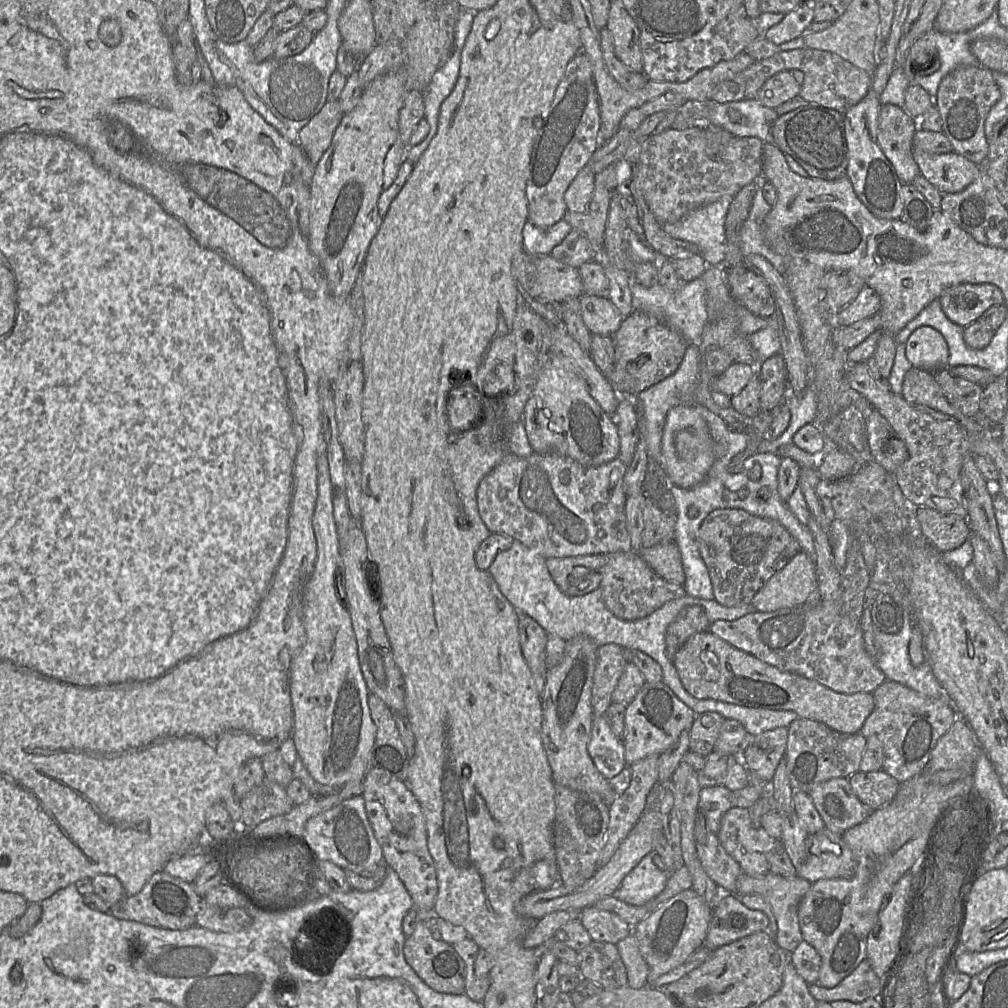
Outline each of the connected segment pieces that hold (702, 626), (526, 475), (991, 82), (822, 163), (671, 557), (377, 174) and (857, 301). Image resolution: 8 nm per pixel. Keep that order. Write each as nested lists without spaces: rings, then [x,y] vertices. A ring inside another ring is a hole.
[[[700,605],[683,608],[670,623],[666,631],[666,653],[673,659],[677,651],[694,634],[709,631],[711,621]]]
[[[508,452],[502,461],[488,473],[478,485],[477,504],[479,514],[491,533],[507,534],[546,559],[552,557],[588,556],[593,554],[614,553],[618,551],[631,551],[631,538],[627,528],[625,514],[626,495],[623,489],[623,479],[626,471],[627,466],[619,459],[619,457],[602,465],[584,466],[573,459],[558,453],[533,452],[527,457],[519,457]]]
[[[982,65],[960,67],[944,76],[933,99],[941,116],[942,132],[950,141],[953,152],[977,165],[985,165],[989,153],[985,120],[1000,96],[993,72]]]
[[[808,103],[783,116],[772,126],[774,144],[792,156],[812,178],[836,180],[846,176],[848,146],[845,137],[844,115],[815,103]]]
[[[674,540],[642,548],[639,554],[657,575],[669,582],[684,585],[681,552]]]
[[[404,69],[389,72],[370,82],[363,89],[358,104],[341,118],[330,146],[315,165],[310,185],[309,249],[319,259],[331,293],[340,298],[349,298],[370,243],[380,228],[379,197],[393,184],[407,158],[408,149],[403,146],[399,134],[399,113],[405,105],[406,94]]]
[[[865,286],[847,307],[835,315],[835,327],[849,326],[857,321],[876,314],[881,305],[881,299],[871,287]]]

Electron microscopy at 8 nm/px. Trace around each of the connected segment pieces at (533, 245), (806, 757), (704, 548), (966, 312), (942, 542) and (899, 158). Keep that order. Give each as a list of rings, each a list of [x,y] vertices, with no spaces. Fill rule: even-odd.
[[[564,218],[546,229],[527,220],[522,230],[524,250],[531,258],[550,255],[553,248],[559,245],[571,230]]]
[[[798,718],[788,726],[786,768],[793,790],[808,794],[820,783],[832,778],[848,778],[858,771],[866,747],[866,738],[859,732],[847,734],[835,731],[826,724]]]
[[[721,508],[710,512],[702,521],[696,540],[709,572],[715,600],[726,607],[751,603],[764,584],[801,550],[798,541],[778,521],[735,508]]]
[[[990,283],[959,284],[944,290],[938,299],[947,318],[964,328],[991,306],[1005,304],[1002,291]]]
[[[918,507],[917,521],[922,536],[941,553],[958,548],[970,535],[966,518],[957,514]]]
[[[893,104],[880,107],[878,143],[902,183],[912,183],[917,176],[921,175],[913,157],[913,139],[918,128],[917,121],[904,108]]]

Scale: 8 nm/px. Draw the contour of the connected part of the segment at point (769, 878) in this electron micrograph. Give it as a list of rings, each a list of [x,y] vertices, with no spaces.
[[[769,872],[755,877],[742,873],[736,881],[733,895],[741,897],[747,894],[755,894],[763,897],[770,904],[776,919],[777,932],[774,935],[774,940],[780,948],[791,953],[803,941],[798,920],[798,907],[810,887],[811,883],[808,880],[798,876],[783,877]]]

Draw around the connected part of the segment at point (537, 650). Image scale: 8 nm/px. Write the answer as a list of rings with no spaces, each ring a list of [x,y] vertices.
[[[518,610],[517,616],[521,651],[531,670],[542,703],[548,672],[545,662],[548,633],[525,612]]]

